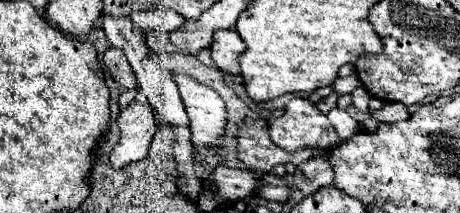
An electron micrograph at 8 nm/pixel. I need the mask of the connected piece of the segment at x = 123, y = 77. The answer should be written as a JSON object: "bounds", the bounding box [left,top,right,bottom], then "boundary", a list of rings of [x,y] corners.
{"bounds":[103,48,137,88],"boundary":[[[109,48],[105,52],[103,60],[105,60],[113,80],[119,86],[123,86],[123,88],[137,88],[137,78],[135,78],[135,74],[133,74],[133,70],[131,70],[131,66],[129,66],[129,62],[127,62],[127,58],[125,58],[121,48]]]}

